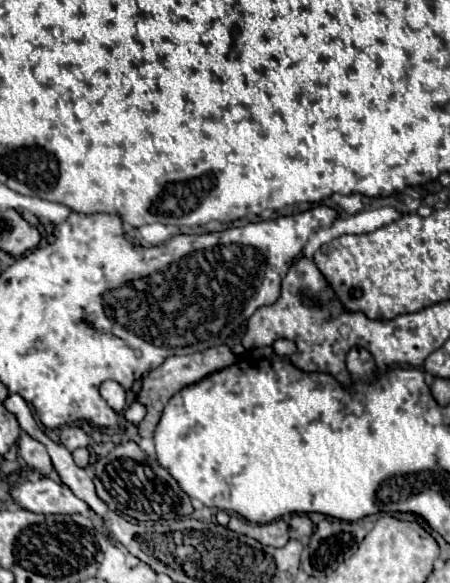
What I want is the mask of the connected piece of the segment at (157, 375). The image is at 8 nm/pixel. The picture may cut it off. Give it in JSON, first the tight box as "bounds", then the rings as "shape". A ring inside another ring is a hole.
{"bounds":[138,345,236,437],"shape":[[[218,345],[218,347],[212,347],[212,349],[206,349],[206,351],[200,351],[200,353],[194,353],[194,355],[184,355],[184,357],[168,357],[160,367],[156,367],[154,371],[150,371],[144,381],[142,381],[142,391],[138,393],[138,401],[144,403],[148,407],[148,415],[144,417],[144,421],[140,423],[140,435],[142,437],[150,437],[158,419],[160,419],[160,413],[164,409],[164,403],[174,395],[178,393],[180,389],[204,379],[206,375],[214,373],[214,371],[220,371],[228,365],[232,365],[236,361],[236,357],[232,355],[232,351],[226,347],[226,345]]]}

